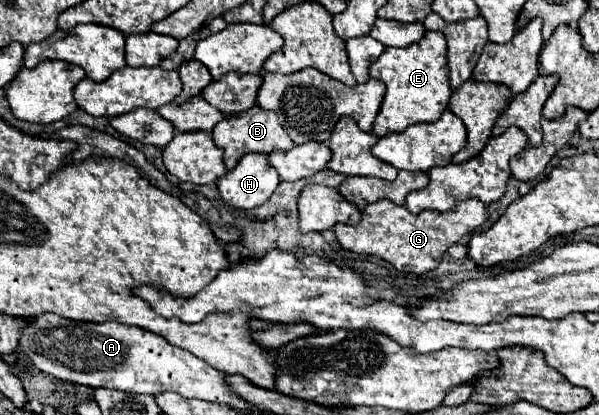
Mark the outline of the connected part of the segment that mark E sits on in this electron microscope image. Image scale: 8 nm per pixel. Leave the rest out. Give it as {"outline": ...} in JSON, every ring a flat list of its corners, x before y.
{"outline":[[425,32,425,36,407,48,385,48,377,62,371,64,369,76,383,80,387,86,381,110,375,118,373,132,385,136,401,132,417,122,435,122,447,110,451,98,447,42,441,32]]}

